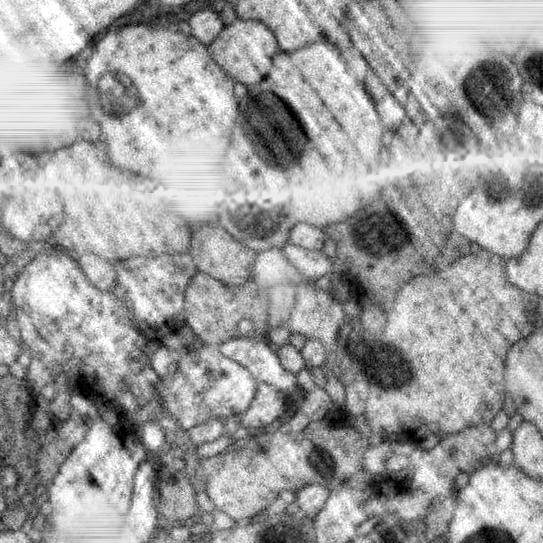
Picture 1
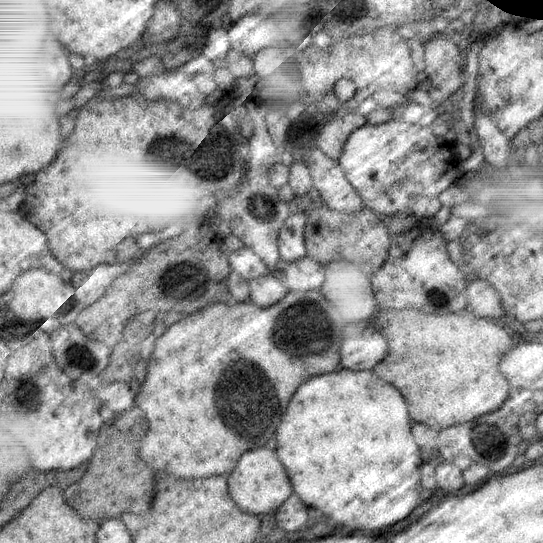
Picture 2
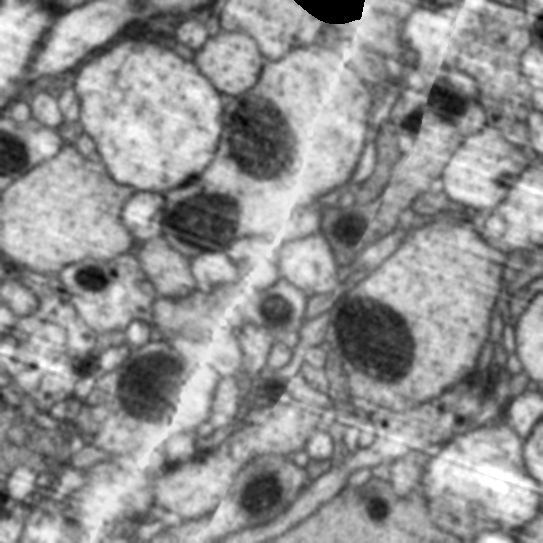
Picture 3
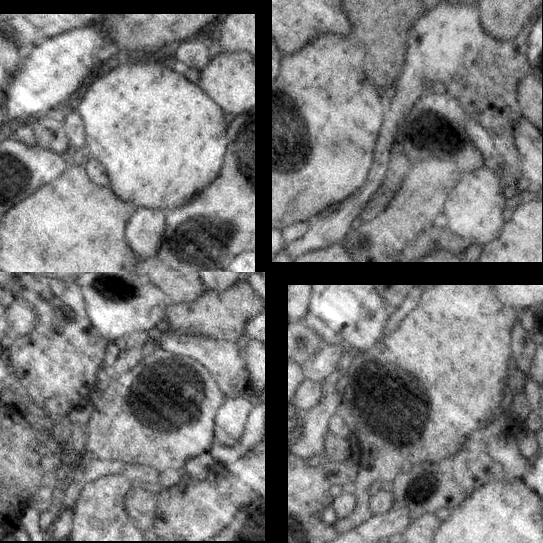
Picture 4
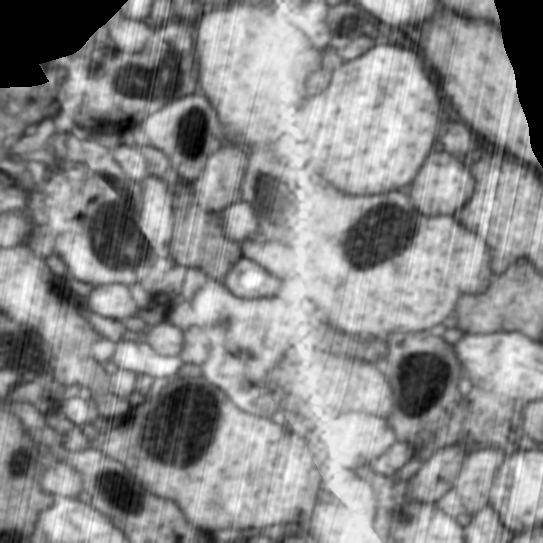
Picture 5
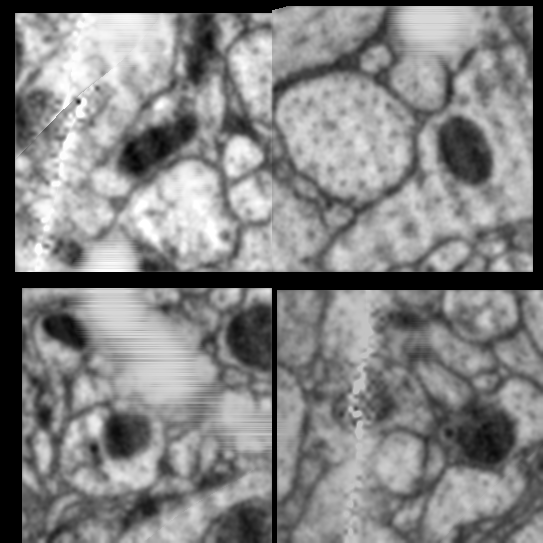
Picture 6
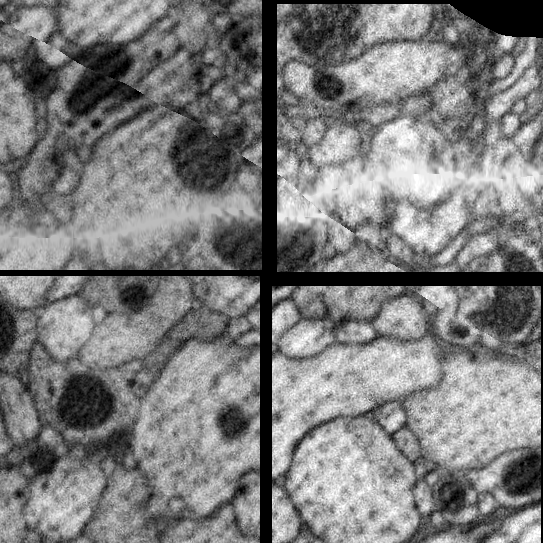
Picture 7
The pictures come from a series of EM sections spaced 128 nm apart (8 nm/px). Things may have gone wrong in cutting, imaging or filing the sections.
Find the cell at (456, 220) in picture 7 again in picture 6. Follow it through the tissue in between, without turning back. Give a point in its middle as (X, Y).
(86, 390)

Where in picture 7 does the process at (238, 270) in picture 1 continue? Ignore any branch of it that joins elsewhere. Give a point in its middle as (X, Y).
(403, 316)

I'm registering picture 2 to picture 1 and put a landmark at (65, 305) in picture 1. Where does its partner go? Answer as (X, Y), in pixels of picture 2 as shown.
(506, 270)

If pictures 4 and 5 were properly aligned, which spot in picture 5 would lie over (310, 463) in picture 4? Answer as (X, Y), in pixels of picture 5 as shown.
(101, 369)

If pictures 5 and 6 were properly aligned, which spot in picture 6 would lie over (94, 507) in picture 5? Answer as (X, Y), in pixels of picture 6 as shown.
(139, 194)

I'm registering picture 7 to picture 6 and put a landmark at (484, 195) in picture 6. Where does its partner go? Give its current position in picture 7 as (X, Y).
(230, 372)

